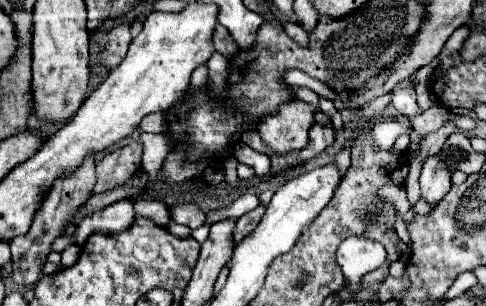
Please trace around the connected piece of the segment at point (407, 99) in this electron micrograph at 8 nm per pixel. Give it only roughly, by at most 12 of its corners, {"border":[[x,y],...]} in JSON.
{"border":[[409,80],[393,88],[391,104],[407,118],[419,108]]}

